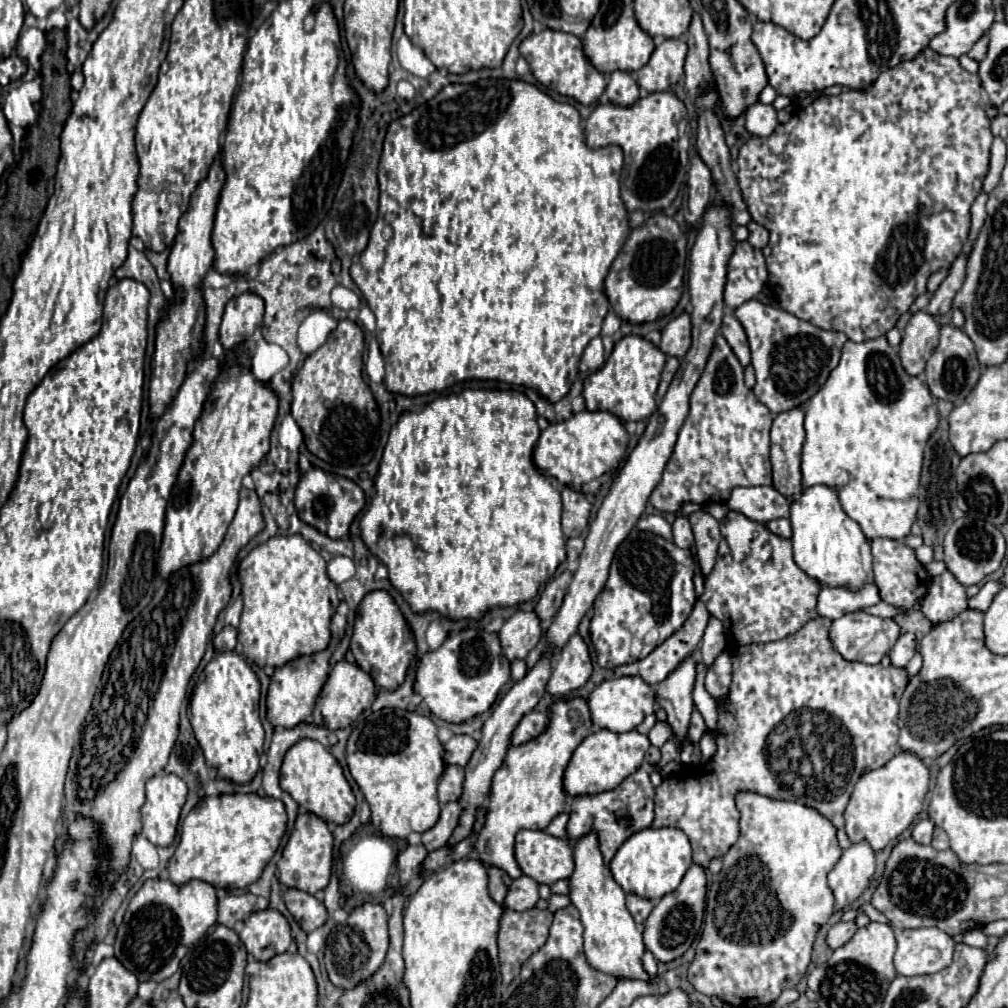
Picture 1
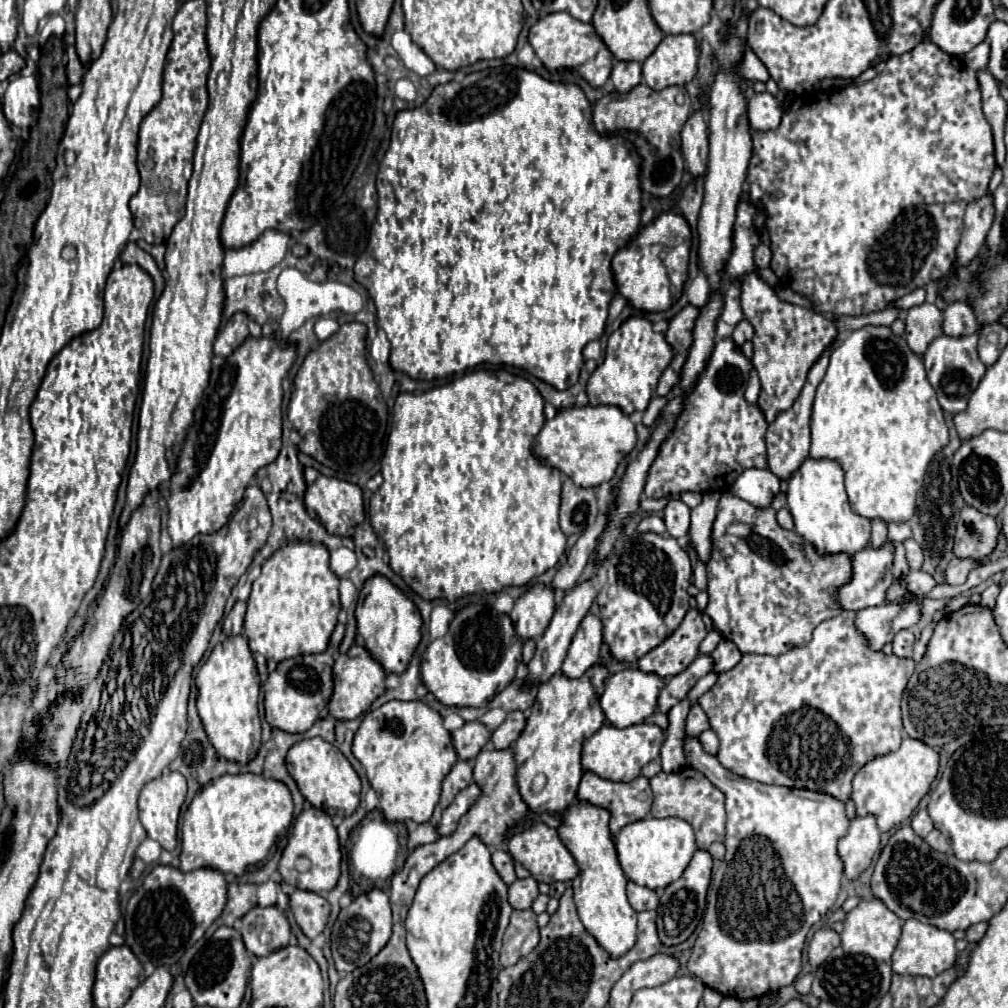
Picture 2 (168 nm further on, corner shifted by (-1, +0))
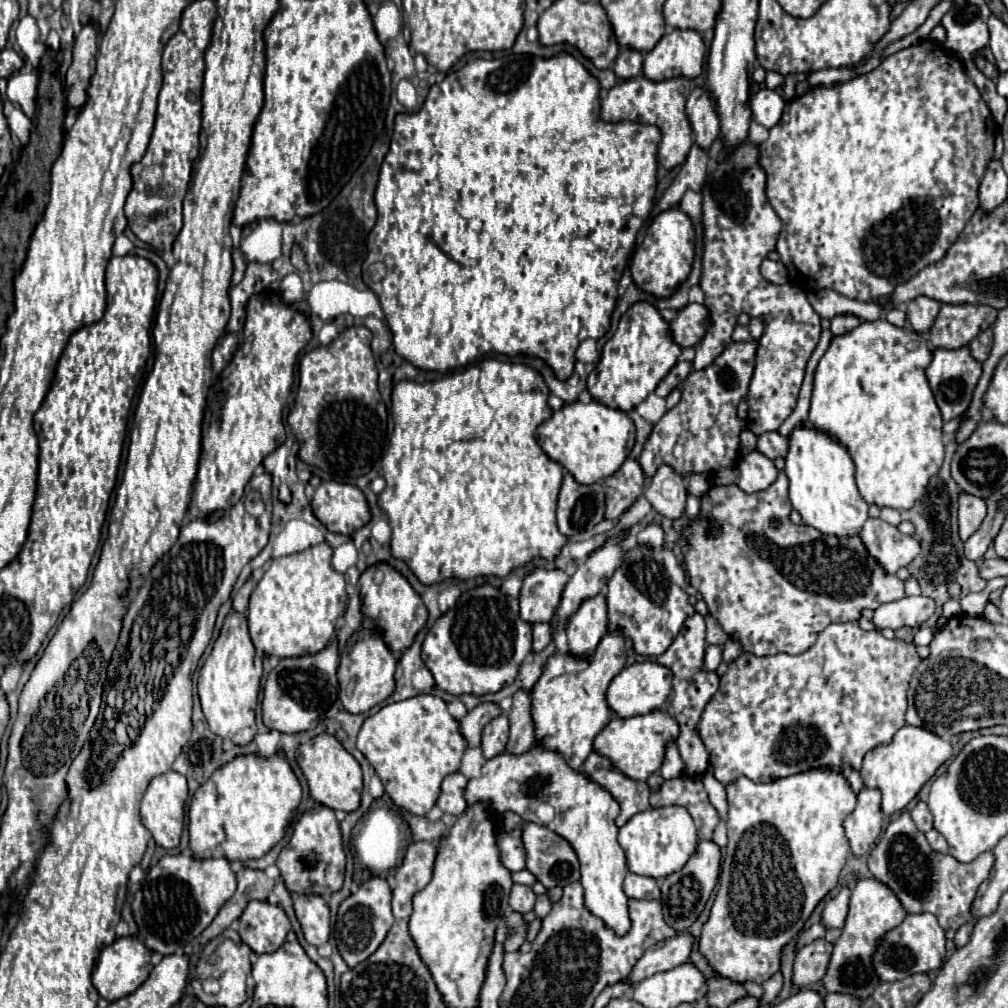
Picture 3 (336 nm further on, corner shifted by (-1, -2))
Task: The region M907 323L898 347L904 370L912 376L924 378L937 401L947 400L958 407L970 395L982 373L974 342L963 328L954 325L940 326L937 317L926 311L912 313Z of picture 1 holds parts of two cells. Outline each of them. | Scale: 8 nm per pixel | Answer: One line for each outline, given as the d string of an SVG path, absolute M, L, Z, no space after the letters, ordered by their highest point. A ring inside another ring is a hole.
M920 310L912 313L898 347L902 366L906 373L922 377L926 362L939 344L941 326L937 317Z
M942 325L939 332L939 344L926 362L922 375L932 396L937 401L947 400L958 407L964 402L966 396L970 395L970 391L980 380L981 373L982 367L977 360L974 342L970 340L964 329L954 325Z

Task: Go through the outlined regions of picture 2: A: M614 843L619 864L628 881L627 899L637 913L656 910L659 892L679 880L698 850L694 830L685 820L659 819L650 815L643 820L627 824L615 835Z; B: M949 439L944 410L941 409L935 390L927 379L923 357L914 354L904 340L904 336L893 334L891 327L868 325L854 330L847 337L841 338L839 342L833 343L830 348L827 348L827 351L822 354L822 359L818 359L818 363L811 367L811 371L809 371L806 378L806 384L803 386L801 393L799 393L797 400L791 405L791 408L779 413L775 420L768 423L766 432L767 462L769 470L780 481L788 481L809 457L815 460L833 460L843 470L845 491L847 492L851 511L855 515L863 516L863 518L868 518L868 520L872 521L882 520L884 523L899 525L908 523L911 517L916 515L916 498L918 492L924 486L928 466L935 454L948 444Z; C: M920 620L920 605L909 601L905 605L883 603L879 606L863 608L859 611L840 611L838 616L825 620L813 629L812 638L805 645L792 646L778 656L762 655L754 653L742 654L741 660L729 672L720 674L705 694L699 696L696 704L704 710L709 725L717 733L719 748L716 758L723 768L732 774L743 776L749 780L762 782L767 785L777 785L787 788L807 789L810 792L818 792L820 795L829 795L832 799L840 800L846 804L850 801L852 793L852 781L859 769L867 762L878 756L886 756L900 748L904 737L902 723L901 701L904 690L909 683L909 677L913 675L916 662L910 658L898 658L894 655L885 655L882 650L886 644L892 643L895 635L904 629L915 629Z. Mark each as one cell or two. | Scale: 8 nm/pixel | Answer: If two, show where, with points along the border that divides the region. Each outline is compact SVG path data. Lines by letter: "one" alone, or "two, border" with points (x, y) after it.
A: two, border (628, 881), (634, 881), (639, 885), (658, 892)
B: two, border (836, 343), (832, 347), (826, 369), (816, 386), (813, 397), (809, 419), (810, 456)
C: two, border (856, 611), (852, 621), (854, 627), (863, 637), (868, 647), (875, 651), (881, 651)

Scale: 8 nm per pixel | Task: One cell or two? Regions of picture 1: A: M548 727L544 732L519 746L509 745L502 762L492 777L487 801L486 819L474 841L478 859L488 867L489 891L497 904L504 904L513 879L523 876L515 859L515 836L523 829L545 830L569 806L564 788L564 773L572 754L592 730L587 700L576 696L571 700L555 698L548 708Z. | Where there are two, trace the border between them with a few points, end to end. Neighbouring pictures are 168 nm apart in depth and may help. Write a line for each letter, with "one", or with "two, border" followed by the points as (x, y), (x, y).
A: two, border (487, 865), (493, 864), (500, 867), (512, 879)

